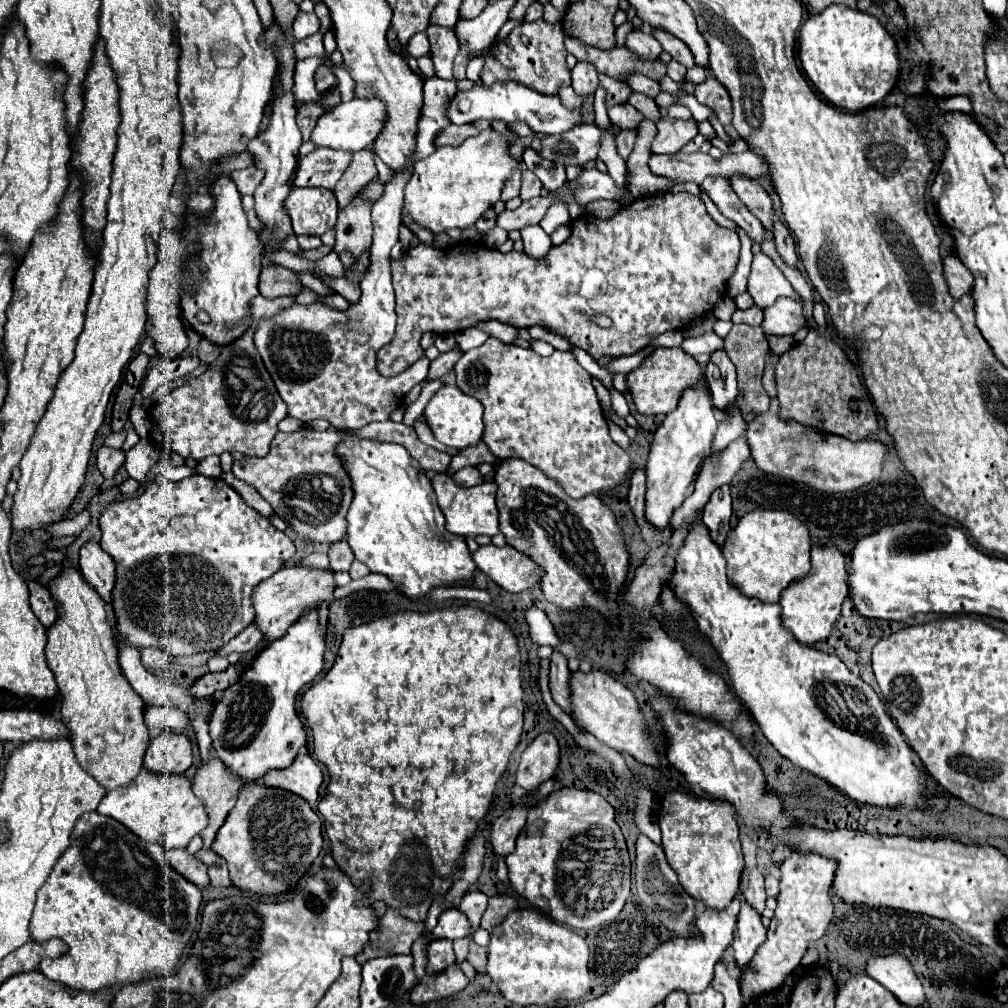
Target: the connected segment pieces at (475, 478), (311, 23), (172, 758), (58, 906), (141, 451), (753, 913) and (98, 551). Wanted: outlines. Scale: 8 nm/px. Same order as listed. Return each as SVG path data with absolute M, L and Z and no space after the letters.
M467 466L467 468L461 468L459 472L453 474L453 482L459 484L459 486L475 486L475 484L483 482L483 476L479 474L477 468Z
M297 12L295 16L295 22L293 22L293 36L295 40L301 40L301 38L307 38L315 32L319 32L319 18L315 16L315 12L307 14L307 12Z
M159 734L151 740L143 766L163 774L183 774L193 764L193 744L185 734Z
M99 812L83 814L73 828L69 848L37 892L37 904L29 924L33 940L45 942L57 936L67 942L69 950L59 958L43 958L39 970L49 980L87 992L115 986L117 982L139 982L157 968L163 970L163 974L171 972L197 928L201 890L197 884L169 868L165 854L167 850L163 844L141 840L111 816Z
M149 438L139 440L127 454L125 454L125 470L137 482L143 482L151 466L159 460L159 452Z
M741 896L741 910L737 916L737 926L735 926L735 960L739 968L743 970L745 964L755 956L757 948L767 940L767 928L761 922L761 914L747 904Z
M87 542L83 544L79 552L79 568L87 582L93 584L93 588L99 592L99 596L109 604L109 592L113 588L115 580L115 562L107 552L99 546L99 542Z

